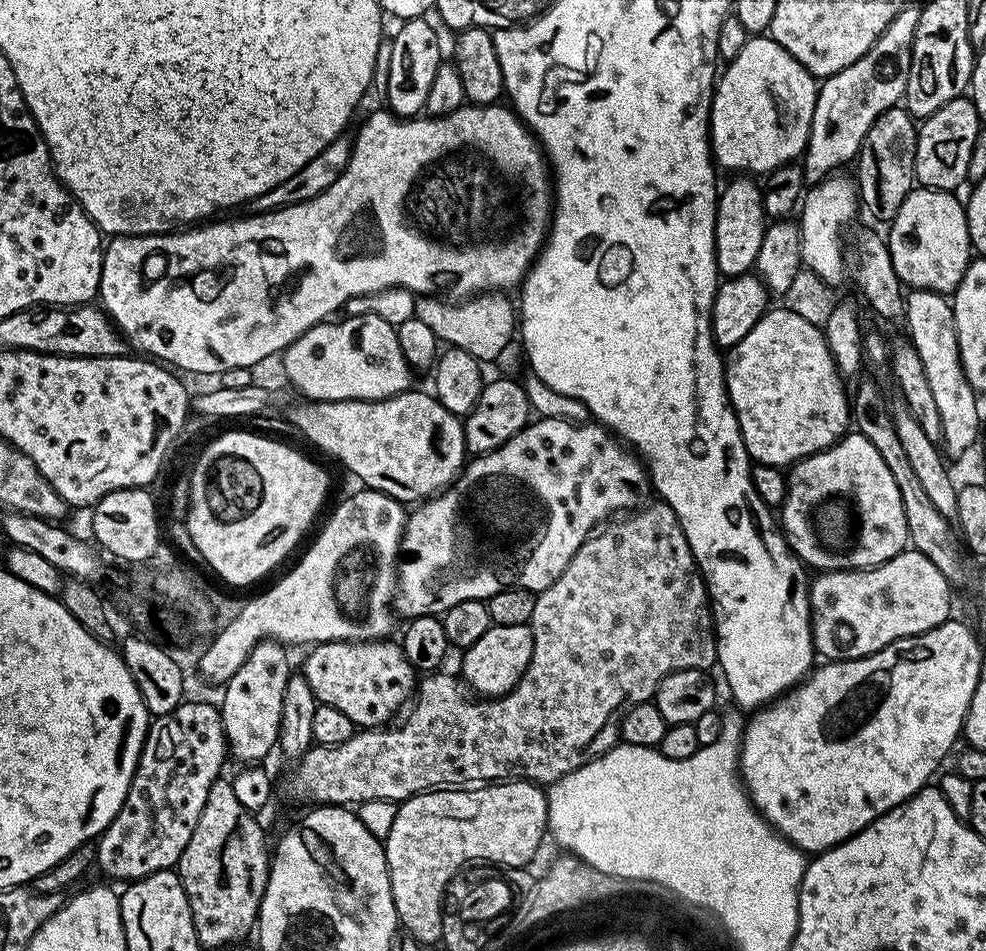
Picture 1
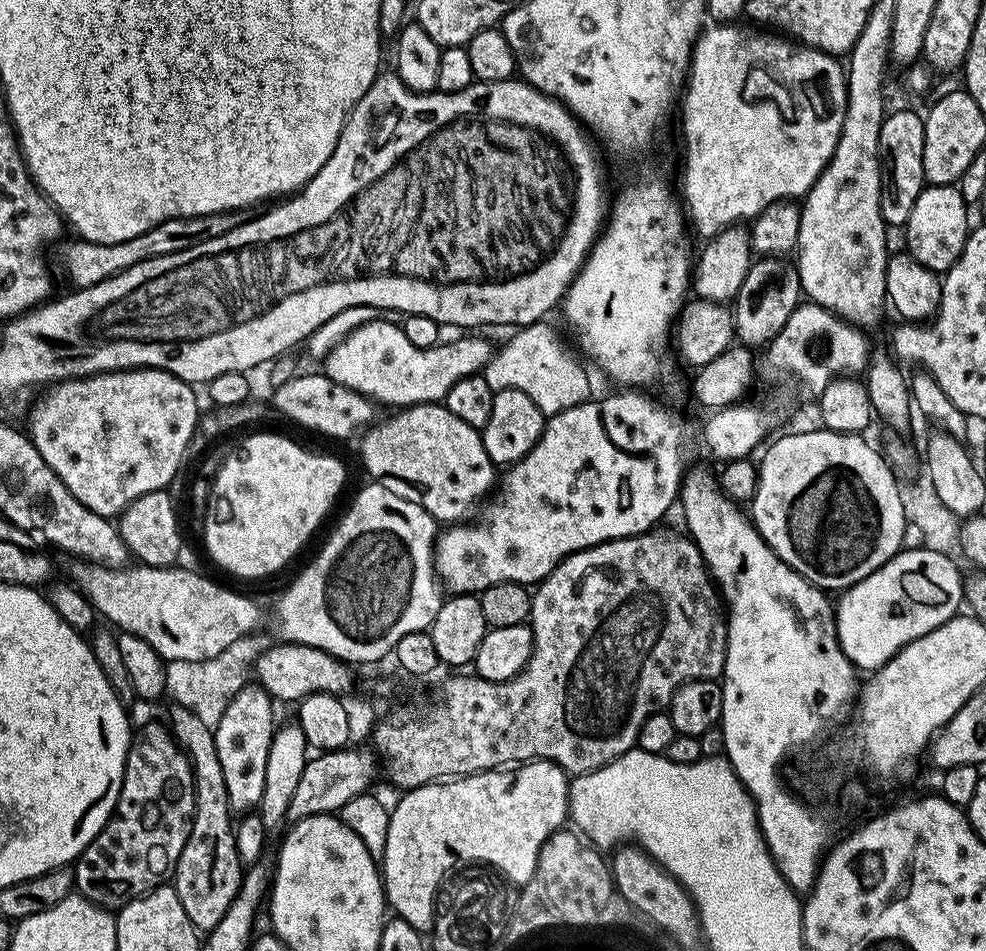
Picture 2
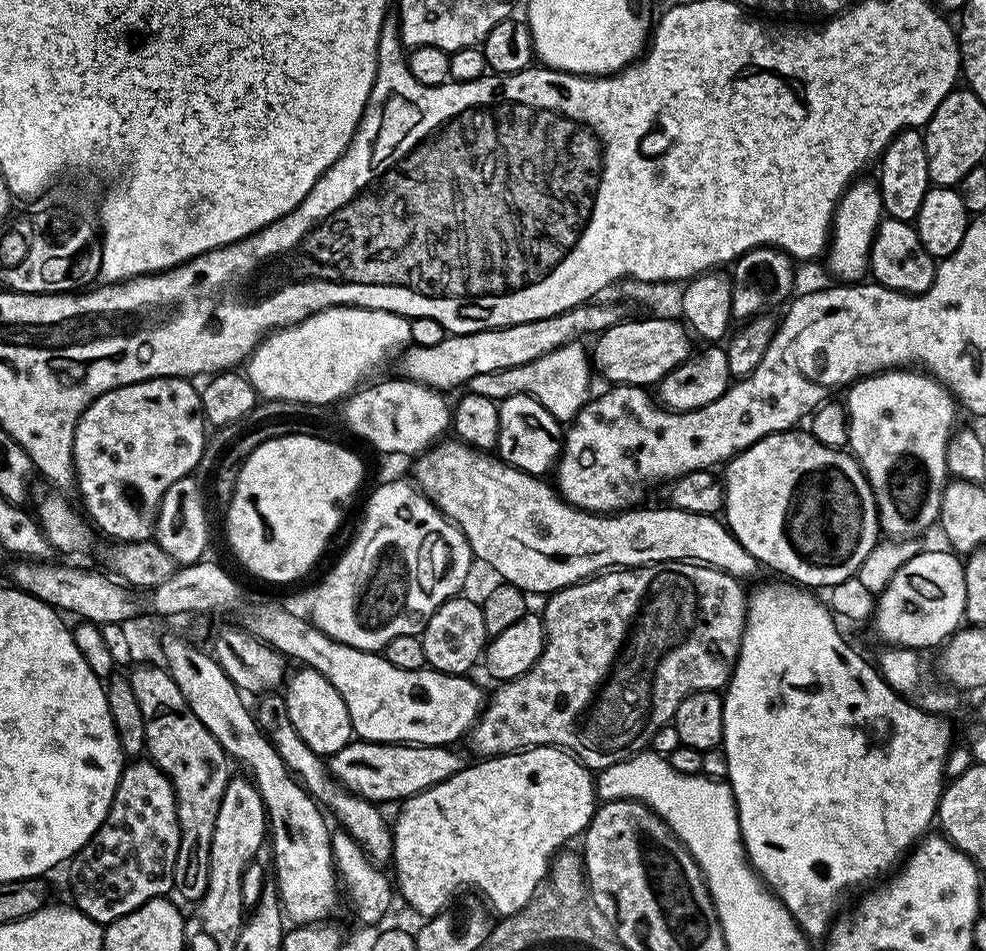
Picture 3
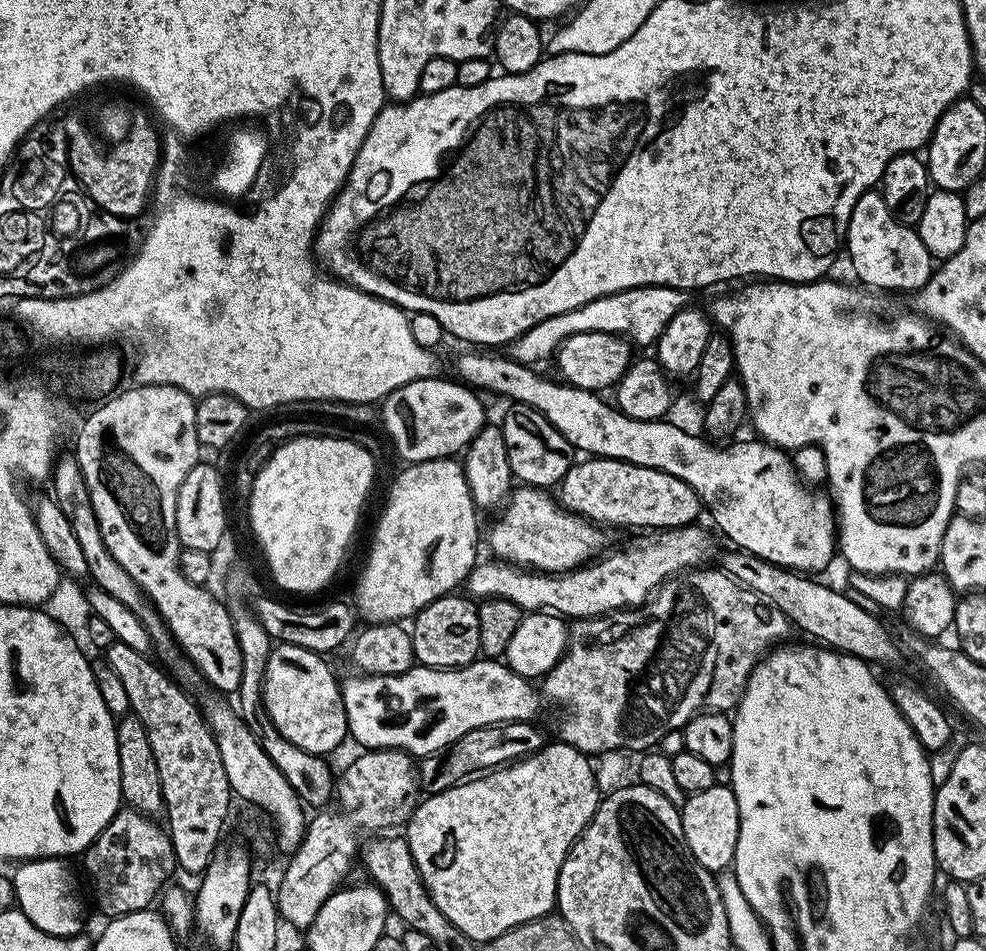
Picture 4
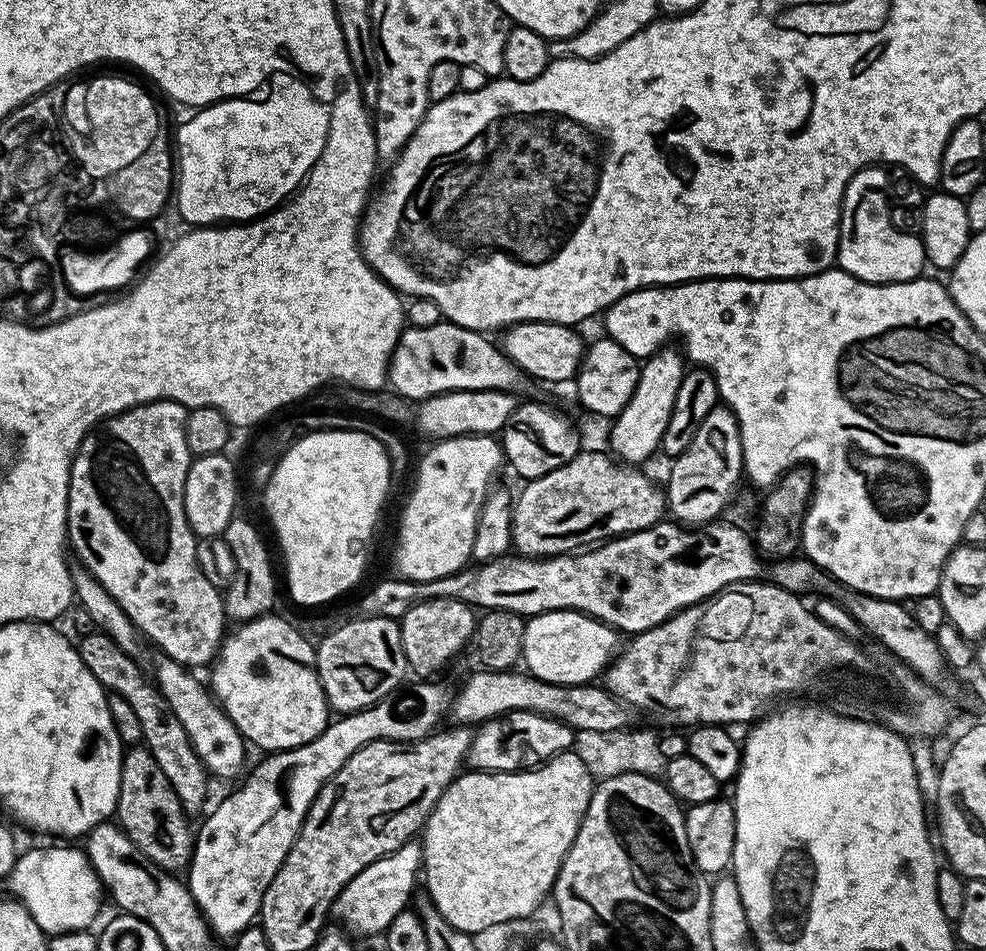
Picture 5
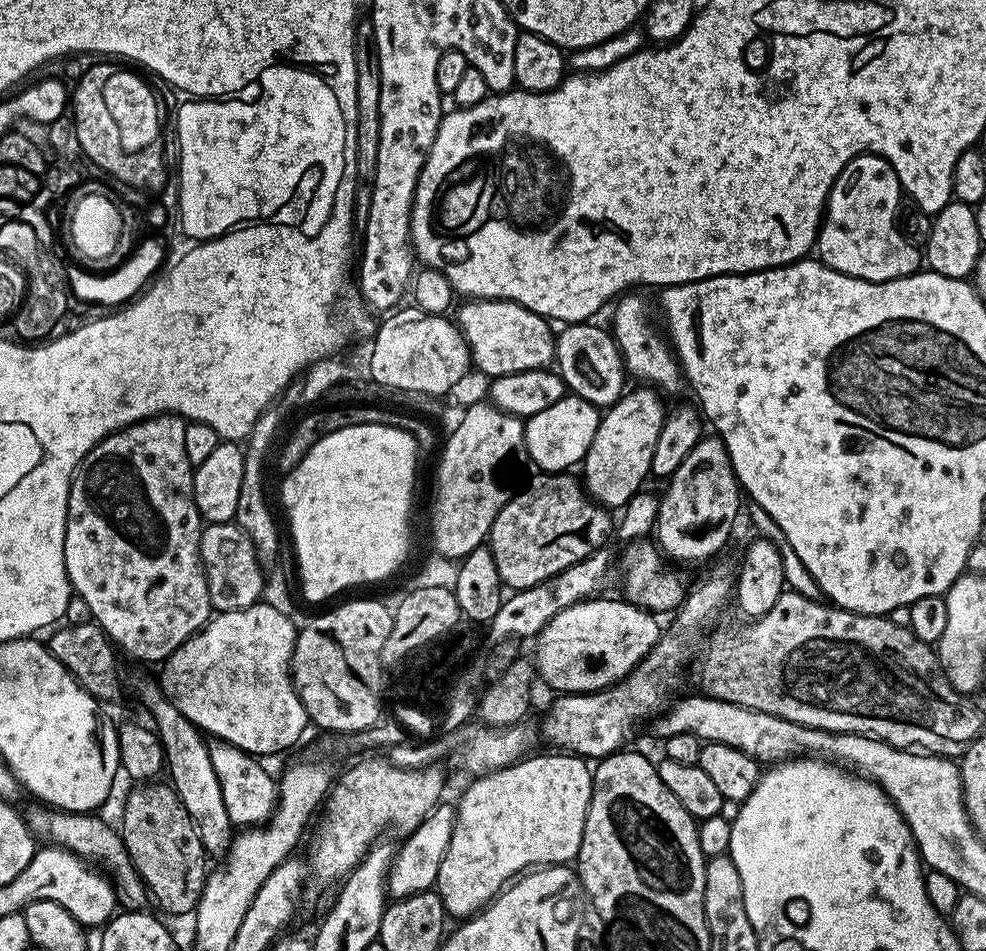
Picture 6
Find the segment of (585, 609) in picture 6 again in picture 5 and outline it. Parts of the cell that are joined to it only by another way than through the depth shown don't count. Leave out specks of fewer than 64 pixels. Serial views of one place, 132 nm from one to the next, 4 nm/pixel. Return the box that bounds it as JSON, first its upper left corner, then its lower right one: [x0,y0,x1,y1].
[522,612,617,684]

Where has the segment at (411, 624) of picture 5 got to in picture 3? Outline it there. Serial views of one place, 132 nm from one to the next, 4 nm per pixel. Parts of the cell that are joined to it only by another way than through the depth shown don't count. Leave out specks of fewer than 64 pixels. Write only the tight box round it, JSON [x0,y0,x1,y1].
[419,594,490,676]

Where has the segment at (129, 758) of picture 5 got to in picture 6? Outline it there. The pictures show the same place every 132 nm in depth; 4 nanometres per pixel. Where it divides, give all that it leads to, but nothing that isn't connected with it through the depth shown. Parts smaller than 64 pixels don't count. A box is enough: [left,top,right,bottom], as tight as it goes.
[118,782,206,916]

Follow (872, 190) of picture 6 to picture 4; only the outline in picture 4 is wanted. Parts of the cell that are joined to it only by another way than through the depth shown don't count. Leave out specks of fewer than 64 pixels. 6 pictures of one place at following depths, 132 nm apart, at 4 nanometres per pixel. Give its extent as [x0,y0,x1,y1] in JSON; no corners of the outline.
[846,190,934,294]

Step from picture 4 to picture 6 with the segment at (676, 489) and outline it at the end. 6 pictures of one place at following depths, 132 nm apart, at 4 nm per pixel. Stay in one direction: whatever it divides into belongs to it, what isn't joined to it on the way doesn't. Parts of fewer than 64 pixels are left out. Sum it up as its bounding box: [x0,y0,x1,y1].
[488,473,616,591]

